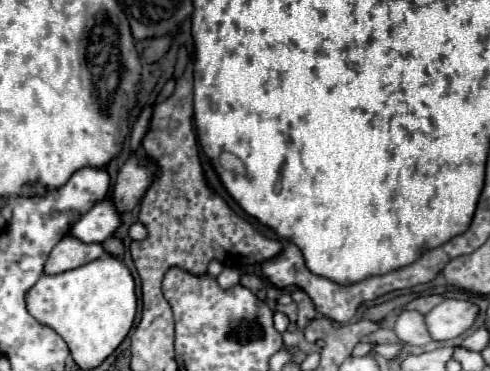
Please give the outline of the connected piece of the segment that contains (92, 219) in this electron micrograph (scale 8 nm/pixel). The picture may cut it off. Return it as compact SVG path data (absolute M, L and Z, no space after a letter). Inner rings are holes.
M111 197L99 201L71 229L71 235L83 243L103 243L121 227L121 215Z

